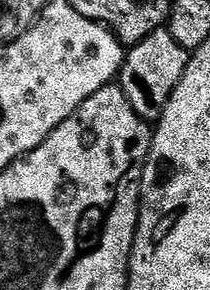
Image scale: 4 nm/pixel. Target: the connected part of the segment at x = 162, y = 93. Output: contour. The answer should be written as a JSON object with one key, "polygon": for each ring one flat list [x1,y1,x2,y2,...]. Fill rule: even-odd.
{"polygon":[[168,28,157,29,147,39,132,46,119,74,119,84,135,111,144,121,155,123,163,115,171,94,178,86,189,62,190,52,179,46]]}

